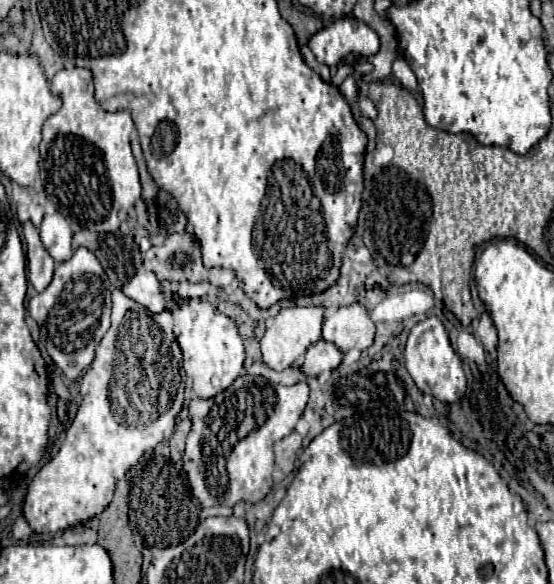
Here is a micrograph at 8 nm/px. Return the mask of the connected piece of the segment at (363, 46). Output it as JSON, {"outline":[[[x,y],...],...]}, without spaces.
{"outline":[[[341,18],[319,30],[309,40],[309,48],[317,62],[337,66],[347,56],[373,56],[379,50],[379,36],[369,26],[363,26],[363,22]]]}

